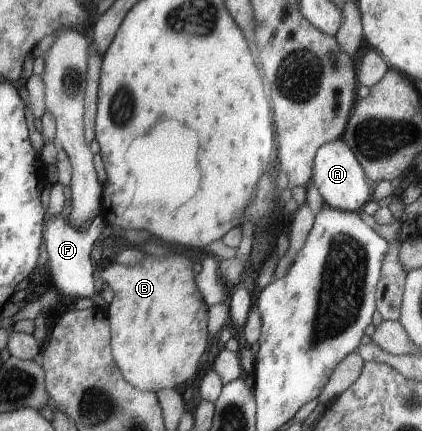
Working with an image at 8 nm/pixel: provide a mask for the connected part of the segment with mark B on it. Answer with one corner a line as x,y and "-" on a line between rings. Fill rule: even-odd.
166,254
165,258
158,258
158,256
146,256
140,264
134,264
134,266
122,266
122,264
110,264
107,268
103,269
100,274
96,274
95,270
95,280
97,278
102,278
106,286
110,286
114,290
114,298
108,306
108,320
110,320
110,348
111,355
113,356
114,362
121,371
121,375
125,377
126,381
129,381
134,388
142,389
143,391
154,391
160,389
171,389
172,387
177,387
178,384
182,384
184,380
192,378
192,374
196,372
198,368
198,360
200,360
200,354
202,350
206,350
206,340
208,340
208,332
206,332
206,304
202,302
196,286
194,286
194,274
192,274
192,262
188,266
188,258
184,256
178,256
178,254

